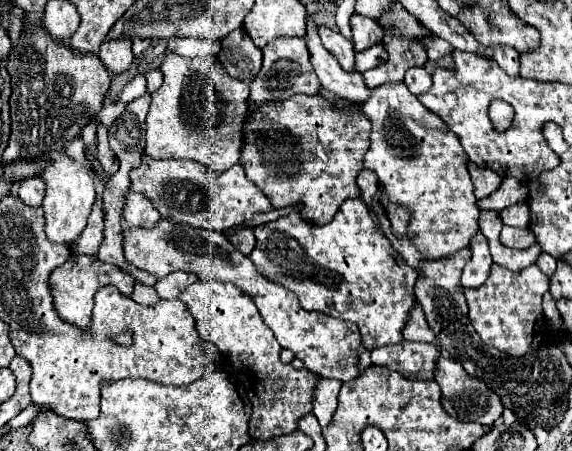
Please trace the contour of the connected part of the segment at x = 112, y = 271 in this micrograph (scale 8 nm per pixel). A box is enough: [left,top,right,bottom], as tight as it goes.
[49,255,135,329]

